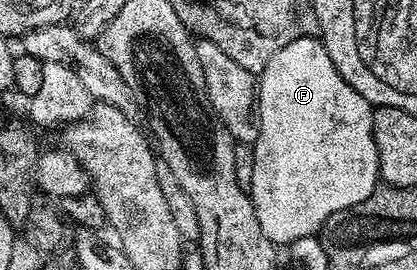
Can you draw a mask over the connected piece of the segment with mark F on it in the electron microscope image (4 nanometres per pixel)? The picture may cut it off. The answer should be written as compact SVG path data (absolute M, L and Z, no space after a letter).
M318 36L295 37L285 47L281 47L281 51L273 55L273 59L269 59L269 63L257 77L257 104L259 106L259 134L253 146L255 162L253 163L253 183L249 192L253 211L257 211L257 223L261 223L261 231L265 231L265 235L275 246L286 247L293 243L293 239L314 237L329 218L337 215L337 211L345 211L361 203L361 199L369 199L369 195L377 188L377 182L380 180L377 143L373 139L373 107L339 74L333 59L329 59L329 51Z

